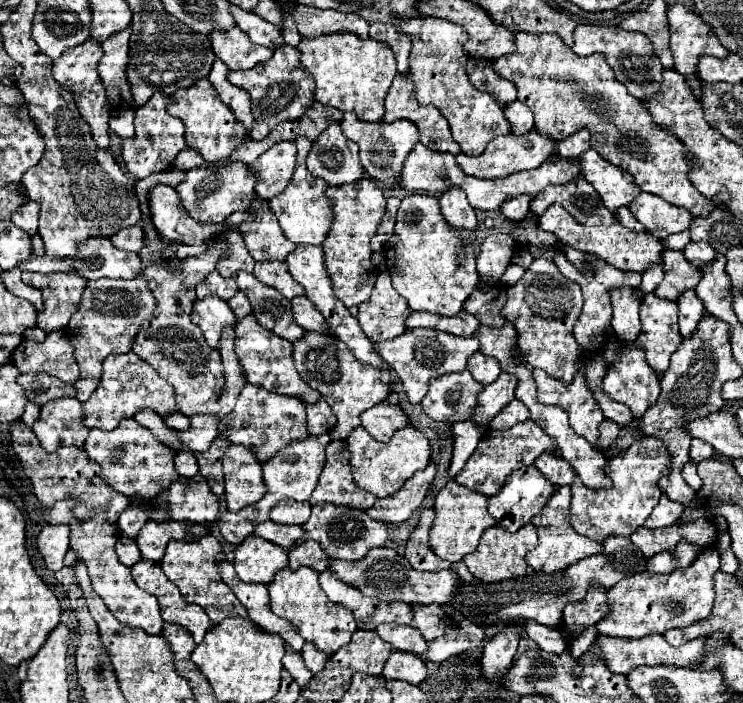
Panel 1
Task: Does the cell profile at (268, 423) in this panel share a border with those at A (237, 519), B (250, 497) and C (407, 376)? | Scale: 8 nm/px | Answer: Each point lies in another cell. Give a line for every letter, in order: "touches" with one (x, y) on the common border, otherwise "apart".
A: touches (286, 445)
B: touches (249, 450)
C: apart

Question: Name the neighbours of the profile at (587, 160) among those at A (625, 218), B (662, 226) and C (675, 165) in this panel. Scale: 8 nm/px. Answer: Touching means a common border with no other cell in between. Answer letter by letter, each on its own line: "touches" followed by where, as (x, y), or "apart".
A: touches (621, 207)
B: touches (635, 199)
C: touches (618, 167)

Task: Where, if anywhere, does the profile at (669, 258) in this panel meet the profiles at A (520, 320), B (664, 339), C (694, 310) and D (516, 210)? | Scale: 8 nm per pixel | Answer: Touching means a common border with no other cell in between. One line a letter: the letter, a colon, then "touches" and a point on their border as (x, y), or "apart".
A: apart
B: touches (663, 297)
C: touches (683, 294)
D: apart

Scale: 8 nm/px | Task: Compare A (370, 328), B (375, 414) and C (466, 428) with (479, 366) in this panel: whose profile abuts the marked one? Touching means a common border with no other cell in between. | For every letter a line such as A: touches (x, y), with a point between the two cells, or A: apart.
A: apart
B: apart
C: apart

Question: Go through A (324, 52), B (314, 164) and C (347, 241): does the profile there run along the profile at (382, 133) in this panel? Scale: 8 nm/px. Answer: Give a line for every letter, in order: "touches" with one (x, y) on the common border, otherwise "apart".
A: touches (360, 118)
B: touches (358, 147)
C: touches (372, 180)

